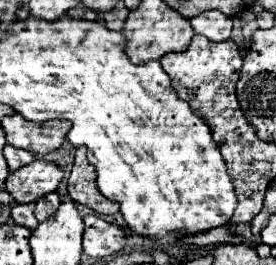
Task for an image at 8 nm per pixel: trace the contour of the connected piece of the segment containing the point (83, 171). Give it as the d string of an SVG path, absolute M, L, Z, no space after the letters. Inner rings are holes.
M79 147L77 149L75 165L73 165L73 171L71 171L67 189L69 189L69 195L71 195L73 201L91 207L97 213L113 215L113 213L119 211L117 203L105 199L101 195L101 191L97 189L97 185L95 185L95 167L87 161L85 147Z

